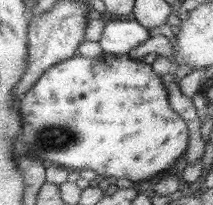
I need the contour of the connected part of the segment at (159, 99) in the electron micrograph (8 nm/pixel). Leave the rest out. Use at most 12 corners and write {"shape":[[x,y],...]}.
{"shape":[[53,64],[18,98],[27,156],[132,183],[188,146],[149,64]]}

